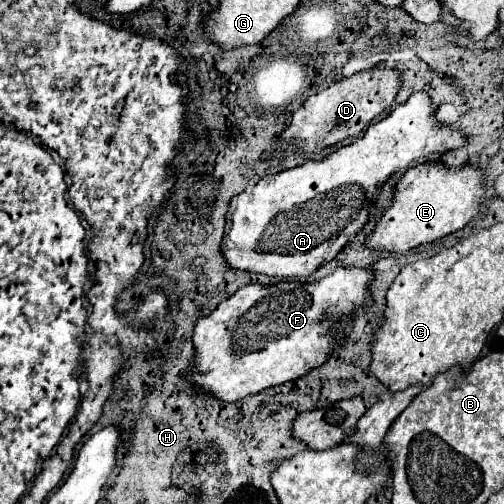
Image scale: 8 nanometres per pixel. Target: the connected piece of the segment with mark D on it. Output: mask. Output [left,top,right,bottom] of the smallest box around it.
[282,66,400,152]

